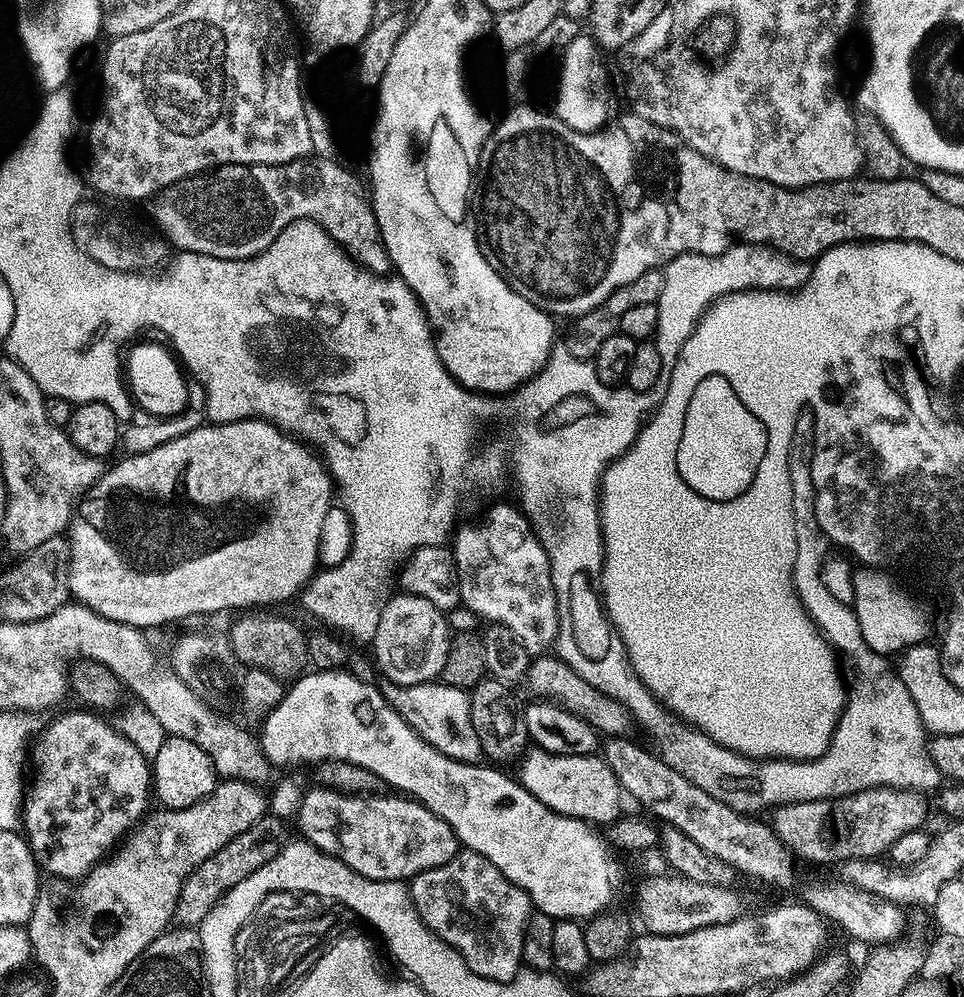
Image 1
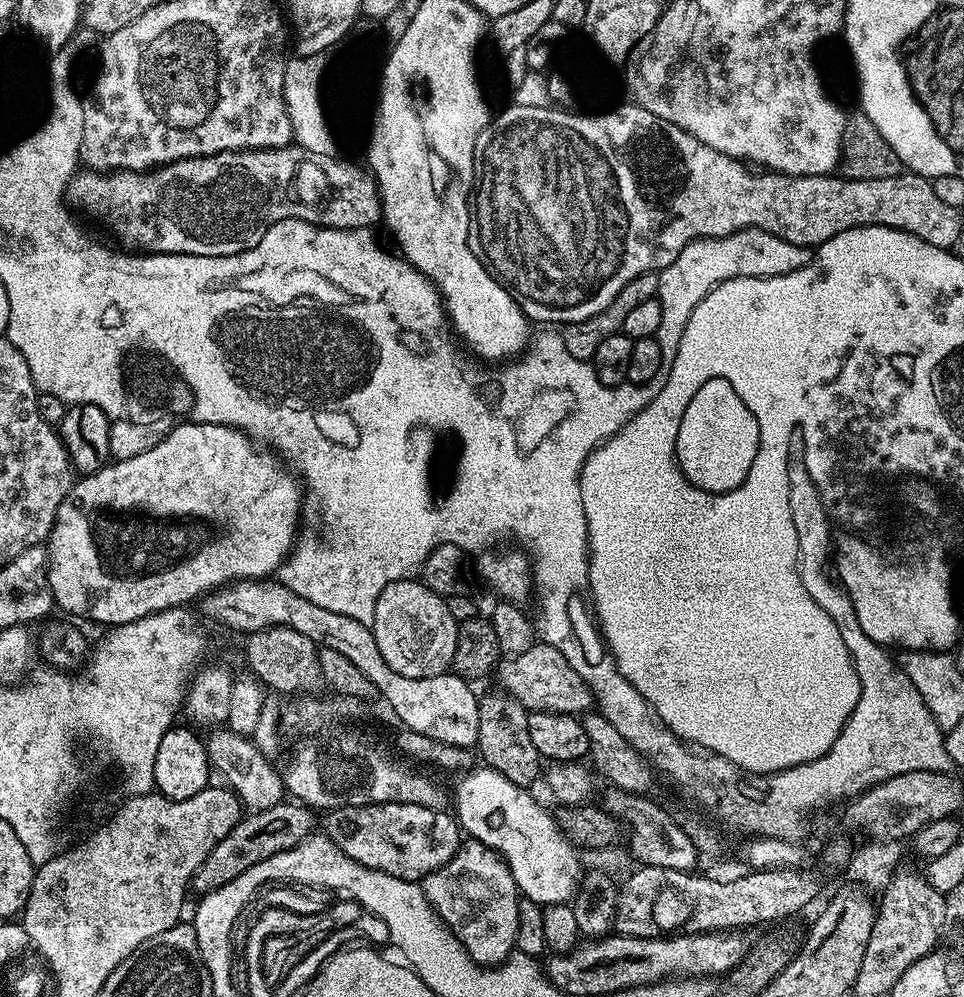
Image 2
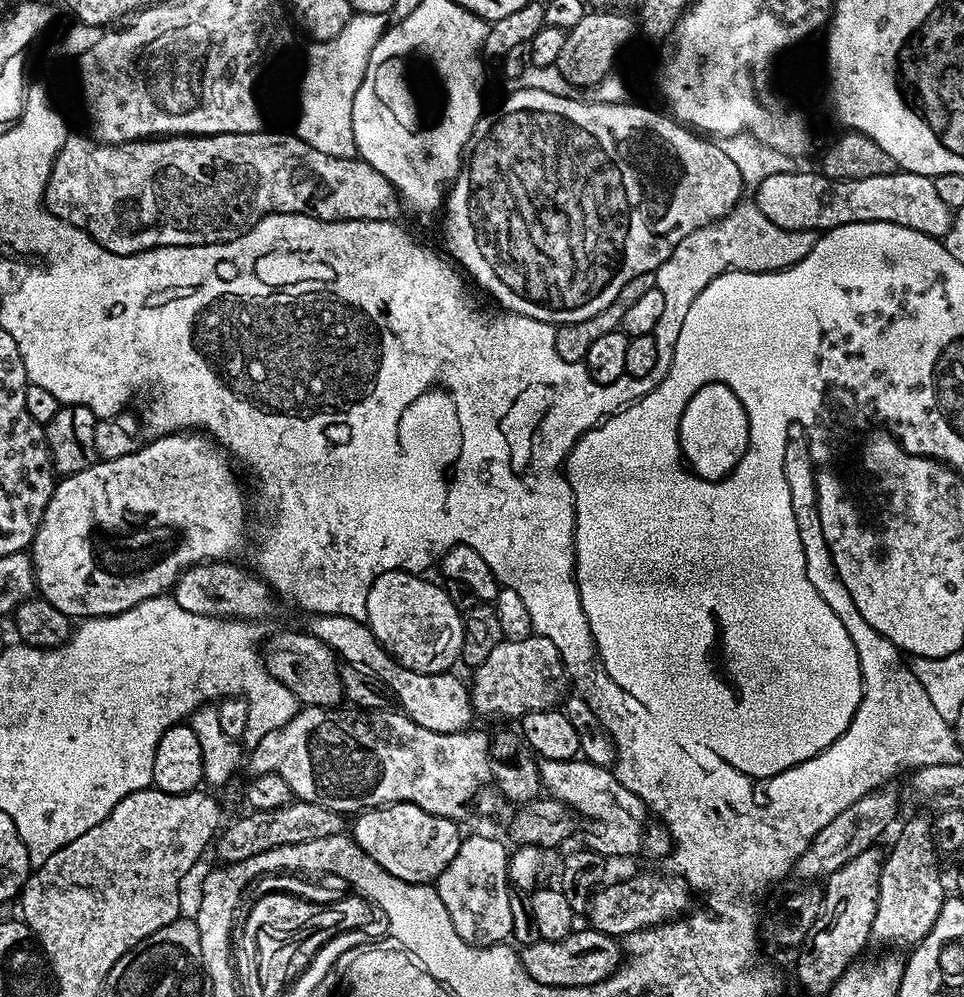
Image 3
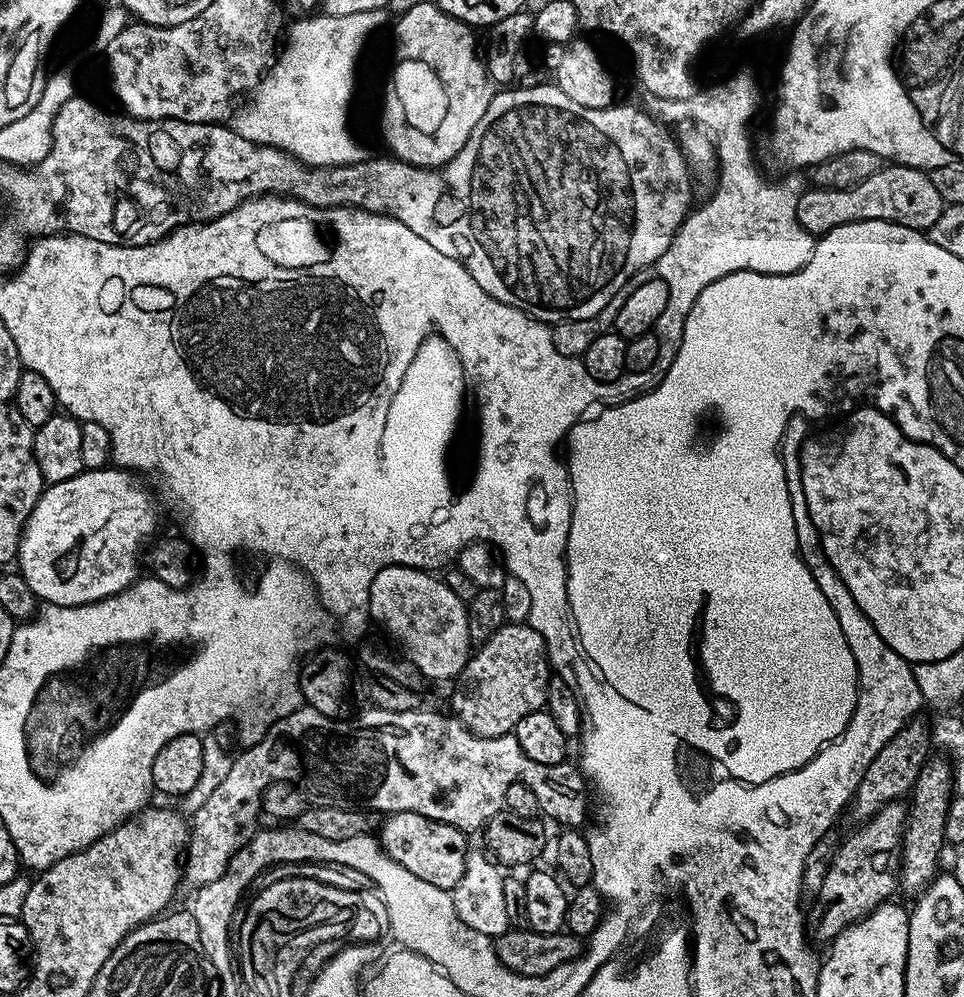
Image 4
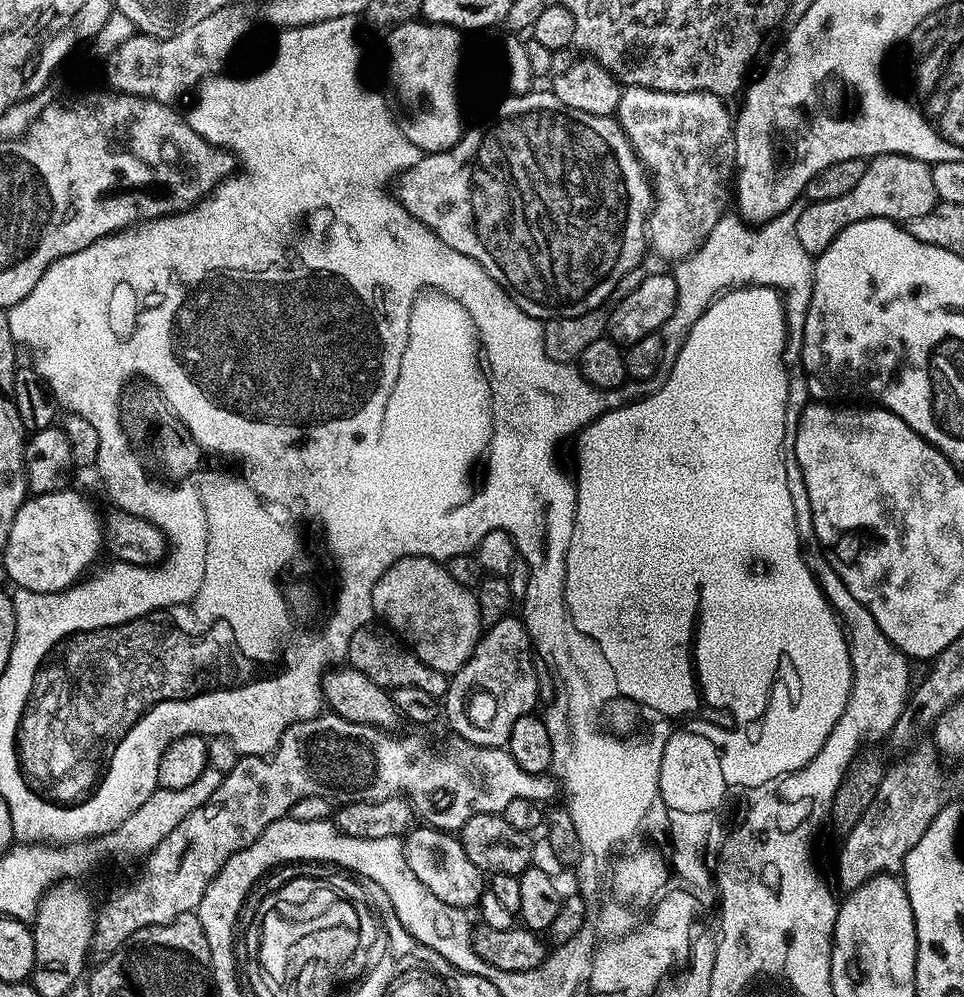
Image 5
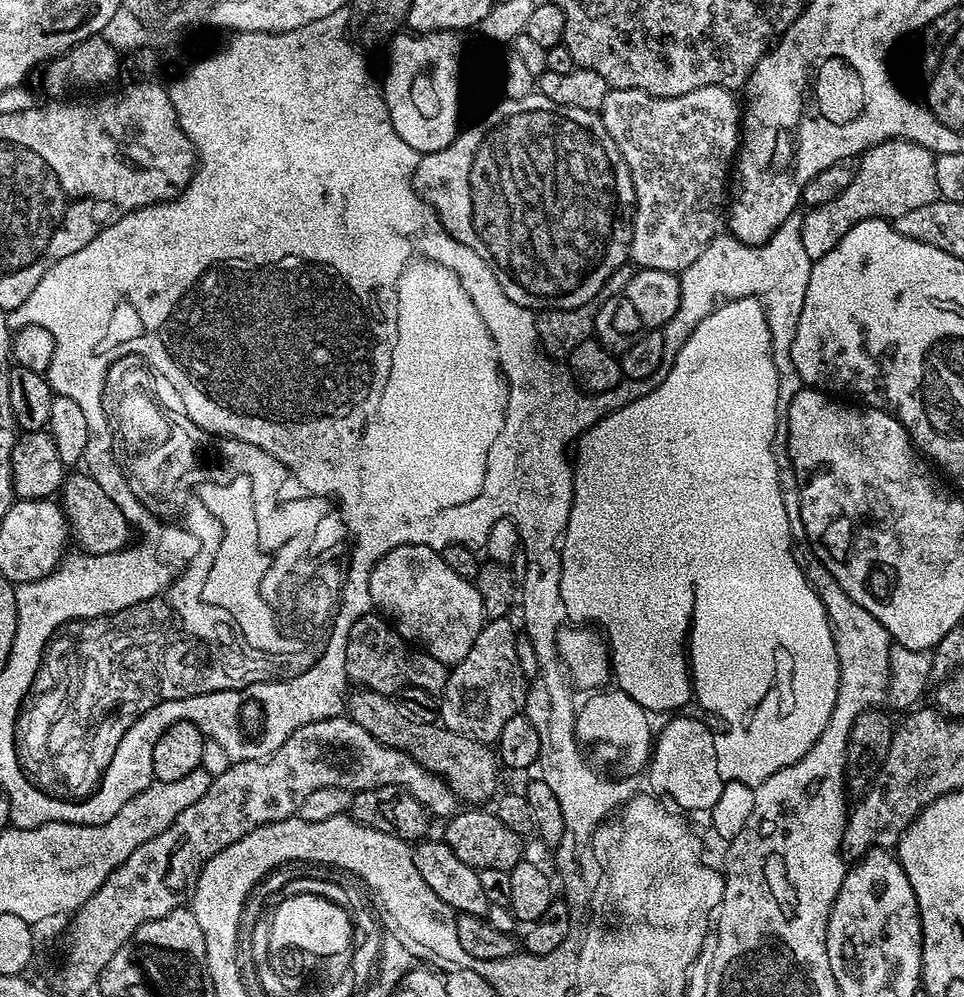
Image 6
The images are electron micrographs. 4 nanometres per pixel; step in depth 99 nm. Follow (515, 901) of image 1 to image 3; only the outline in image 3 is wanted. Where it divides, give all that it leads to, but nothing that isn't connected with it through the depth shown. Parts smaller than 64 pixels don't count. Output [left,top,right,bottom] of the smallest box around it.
[434,836,512,946]

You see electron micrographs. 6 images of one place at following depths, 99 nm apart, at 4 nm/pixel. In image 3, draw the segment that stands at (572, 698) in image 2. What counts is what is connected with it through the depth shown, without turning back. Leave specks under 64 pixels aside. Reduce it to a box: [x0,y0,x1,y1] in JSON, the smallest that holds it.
[470,634,570,718]

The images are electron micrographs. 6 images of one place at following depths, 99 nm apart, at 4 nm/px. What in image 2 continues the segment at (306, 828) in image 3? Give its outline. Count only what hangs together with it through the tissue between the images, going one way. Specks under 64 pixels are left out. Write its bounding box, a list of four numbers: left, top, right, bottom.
[191,802,313,894]

